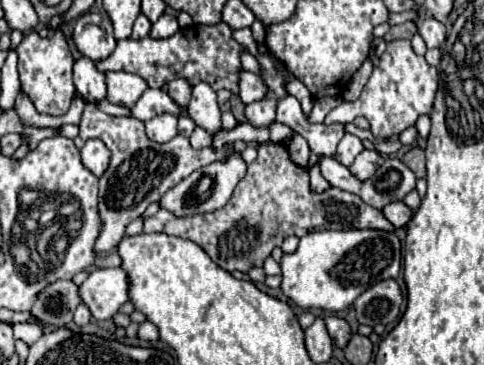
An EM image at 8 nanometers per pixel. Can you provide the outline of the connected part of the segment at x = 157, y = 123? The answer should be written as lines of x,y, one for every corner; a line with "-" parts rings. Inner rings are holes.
170,113
156,115
146,123
146,133
156,143
166,143
178,133
178,117

